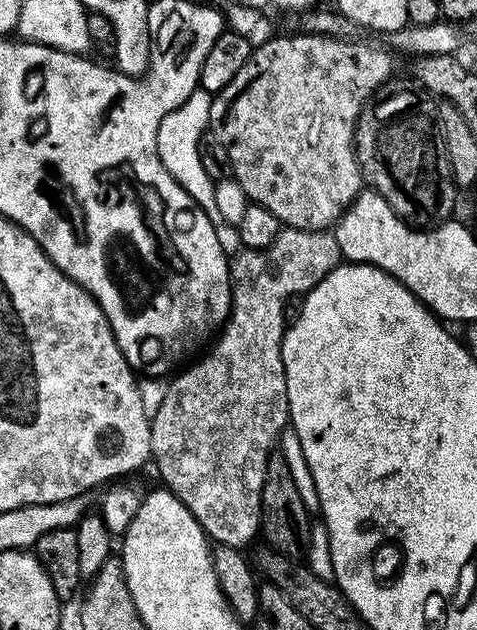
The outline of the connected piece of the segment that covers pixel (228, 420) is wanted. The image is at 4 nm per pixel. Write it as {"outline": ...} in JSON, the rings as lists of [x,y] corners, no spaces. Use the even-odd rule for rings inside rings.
{"outline":[[[283,227],[280,228],[279,233],[273,239],[273,243],[269,243],[267,249],[243,249],[239,251],[236,257],[232,256],[230,258],[229,264],[231,266],[231,315],[222,326],[221,332],[214,338],[214,341],[216,341],[211,353],[205,354],[196,365],[189,366],[184,373],[176,372],[170,378],[165,391],[165,403],[161,403],[157,415],[151,418],[151,461],[153,466],[155,465],[156,471],[159,472],[160,479],[163,480],[160,482],[170,493],[177,495],[177,499],[181,499],[181,503],[185,503],[185,507],[189,507],[193,519],[197,519],[199,526],[203,528],[204,533],[215,545],[246,550],[248,548],[247,544],[254,537],[258,538],[260,536],[263,519],[261,487],[265,483],[265,467],[276,448],[279,436],[283,434],[284,429],[288,428],[291,416],[289,403],[287,402],[287,380],[285,379],[285,363],[283,362],[283,334],[285,332],[283,304],[290,297],[297,296],[296,298],[298,298],[300,295],[310,293],[311,288],[317,283],[321,283],[321,279],[325,279],[325,275],[329,275],[329,271],[333,271],[341,264],[341,254],[334,232],[326,229]]]}

